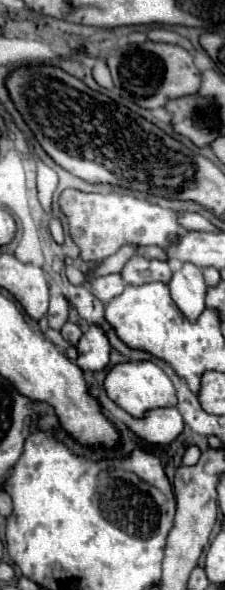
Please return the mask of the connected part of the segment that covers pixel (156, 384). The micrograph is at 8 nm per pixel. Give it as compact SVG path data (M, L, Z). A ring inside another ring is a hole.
M123 362L123 364L113 366L105 378L105 392L117 406L121 406L133 418L143 418L145 412L155 410L155 408L177 406L173 382L153 362Z

